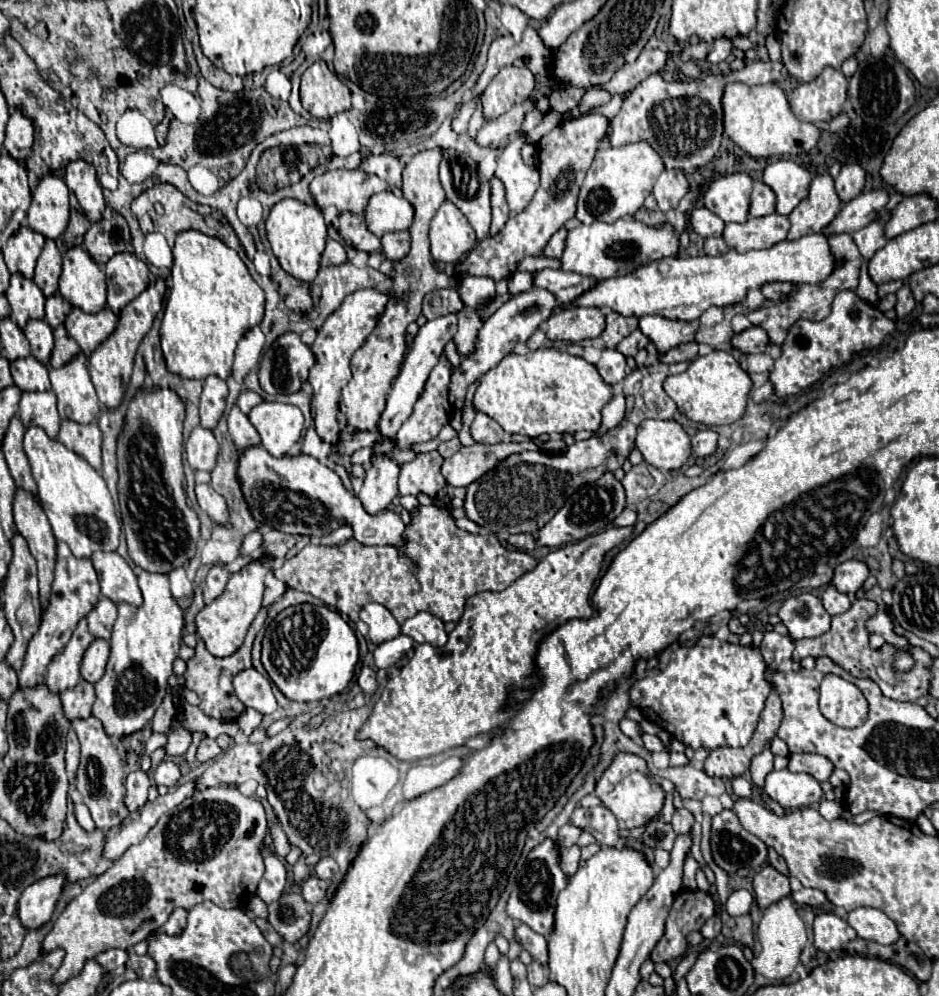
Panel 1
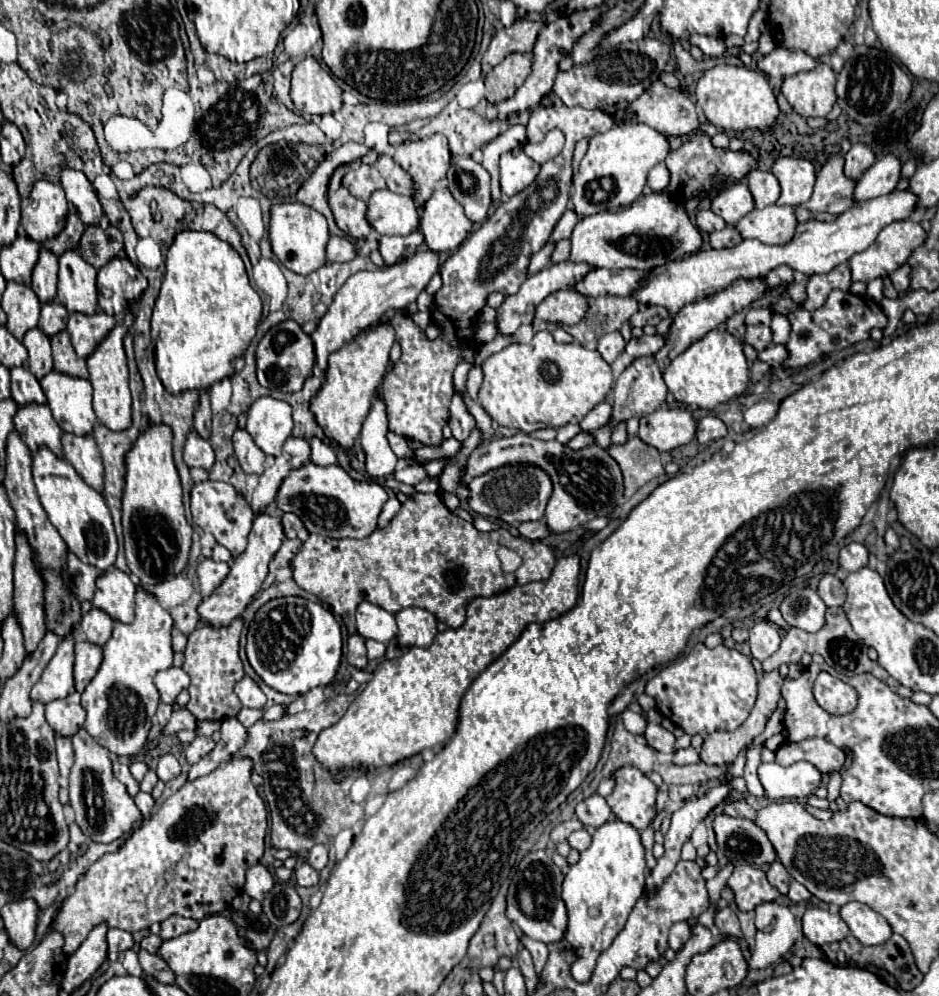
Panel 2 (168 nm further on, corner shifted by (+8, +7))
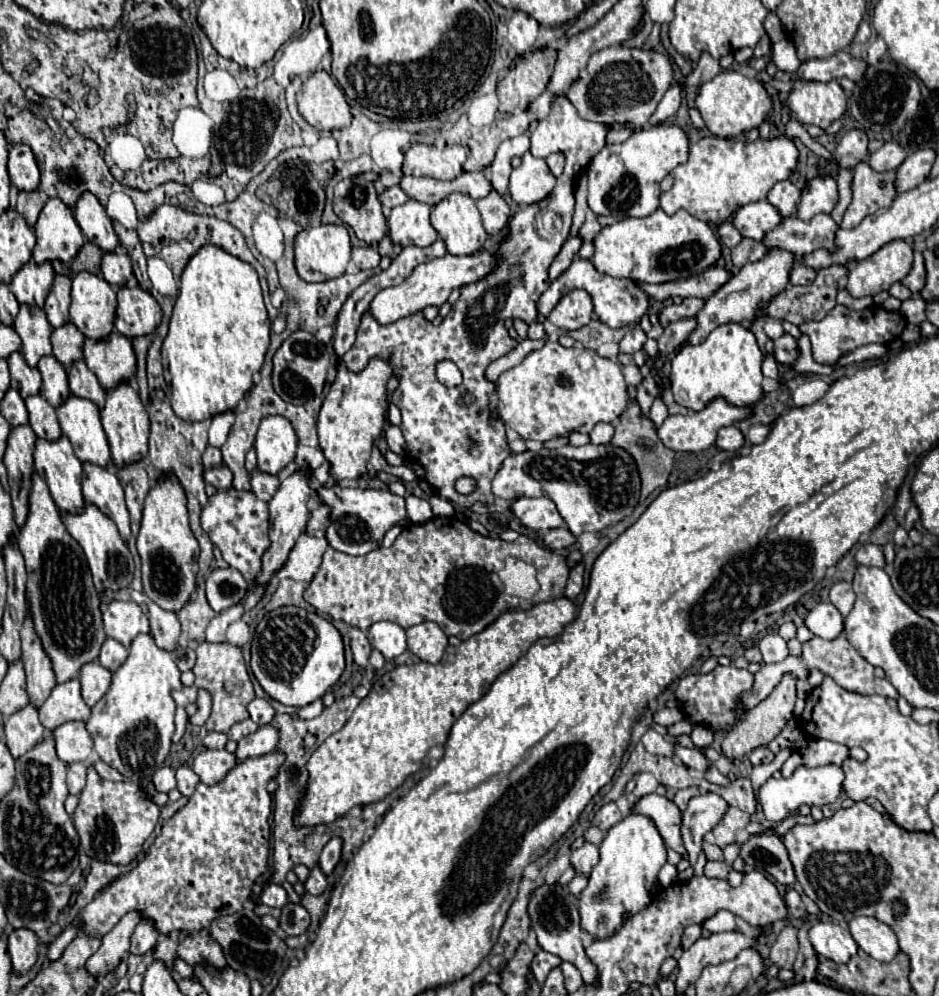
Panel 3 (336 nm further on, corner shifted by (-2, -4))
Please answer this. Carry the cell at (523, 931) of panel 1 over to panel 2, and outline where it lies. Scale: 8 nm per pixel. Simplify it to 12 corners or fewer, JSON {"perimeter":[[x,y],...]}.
{"perimeter":[[521,937],[521,943],[531,951],[535,971],[541,973],[549,949],[541,941]]}

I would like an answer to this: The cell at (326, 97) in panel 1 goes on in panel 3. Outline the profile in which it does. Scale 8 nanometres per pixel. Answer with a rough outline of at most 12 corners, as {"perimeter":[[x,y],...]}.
{"perimeter":[[325,70],[303,82],[299,114],[317,130],[351,124],[351,106]]}

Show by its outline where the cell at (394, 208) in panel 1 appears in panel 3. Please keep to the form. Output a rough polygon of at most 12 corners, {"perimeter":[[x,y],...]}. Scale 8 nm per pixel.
{"perimeter":[[409,200],[387,218],[399,246],[431,246],[429,206]]}

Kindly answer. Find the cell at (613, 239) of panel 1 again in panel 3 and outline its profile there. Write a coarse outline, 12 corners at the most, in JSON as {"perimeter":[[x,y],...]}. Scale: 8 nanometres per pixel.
{"perimeter":[[661,208],[601,228],[597,272],[647,284],[721,256],[707,222]]}

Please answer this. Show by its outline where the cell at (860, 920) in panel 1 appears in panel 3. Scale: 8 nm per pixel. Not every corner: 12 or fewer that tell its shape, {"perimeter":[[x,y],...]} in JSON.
{"perimeter":[[853,918],[859,948],[889,962],[899,952],[895,932],[877,918]]}

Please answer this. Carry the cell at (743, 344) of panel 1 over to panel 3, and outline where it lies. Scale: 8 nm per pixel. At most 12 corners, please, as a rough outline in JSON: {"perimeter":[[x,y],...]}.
{"perimeter":[[783,334],[773,342],[773,356],[779,364],[793,364],[797,340]]}

